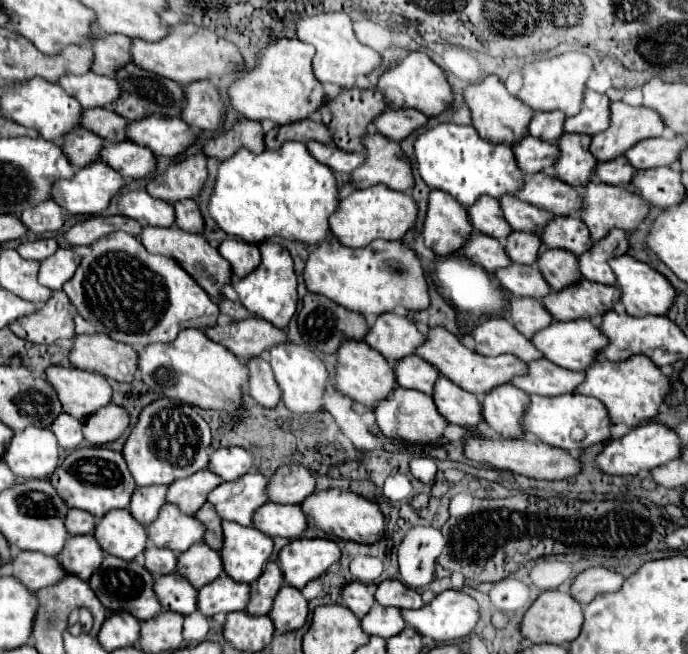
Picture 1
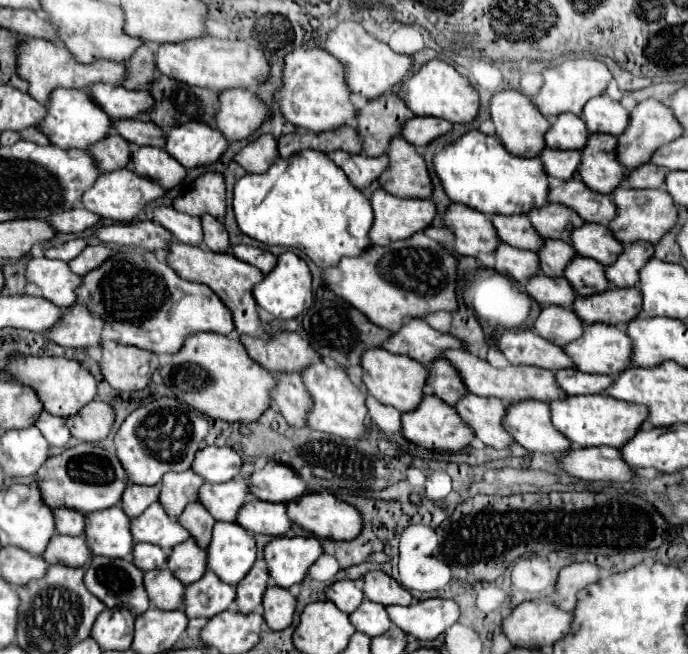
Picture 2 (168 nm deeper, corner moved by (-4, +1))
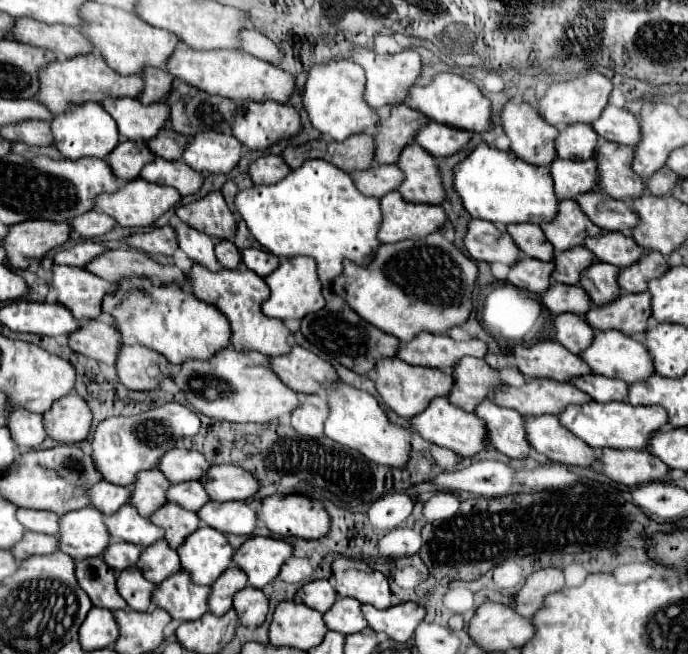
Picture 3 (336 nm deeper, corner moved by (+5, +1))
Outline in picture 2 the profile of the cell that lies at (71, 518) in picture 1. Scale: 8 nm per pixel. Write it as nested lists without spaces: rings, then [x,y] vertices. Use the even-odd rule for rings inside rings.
[[[56,509],[56,529],[60,535],[82,535],[86,517],[72,509]]]

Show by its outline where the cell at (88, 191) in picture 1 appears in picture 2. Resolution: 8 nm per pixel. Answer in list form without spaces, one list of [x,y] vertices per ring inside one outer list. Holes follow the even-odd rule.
[[[124,167],[124,169],[110,171],[110,173],[102,173],[96,179],[96,183],[88,191],[84,191],[82,205],[84,205],[84,209],[88,209],[104,219],[128,223],[138,215],[138,211],[142,207],[146,207],[148,203],[152,203],[154,199],[158,199],[162,195],[164,195],[164,189],[160,185],[156,185],[150,179],[144,179],[144,177],[136,175],[134,171],[130,171],[128,167]]]

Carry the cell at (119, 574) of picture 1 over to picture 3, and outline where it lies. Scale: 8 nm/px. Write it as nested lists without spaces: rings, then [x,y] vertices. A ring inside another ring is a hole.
[[[101,557],[77,561],[77,581],[95,607],[105,607],[109,611],[127,607],[127,603],[117,593],[115,573],[107,563],[103,563]]]

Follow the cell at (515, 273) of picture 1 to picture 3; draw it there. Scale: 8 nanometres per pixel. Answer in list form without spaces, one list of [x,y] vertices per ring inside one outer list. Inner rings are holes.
[[[553,283],[543,295],[543,305],[553,313],[573,313],[573,315],[583,315],[583,311],[589,311],[593,307],[591,299],[587,299],[587,291],[583,291],[579,285],[563,285],[563,283]]]

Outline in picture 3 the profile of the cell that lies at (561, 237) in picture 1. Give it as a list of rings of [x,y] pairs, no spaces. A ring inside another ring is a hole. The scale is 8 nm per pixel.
[[[619,231],[603,233],[599,237],[589,237],[585,239],[585,247],[589,247],[599,261],[617,267],[627,267],[627,263],[635,263],[635,259],[639,259],[639,255],[643,255],[645,251],[631,237]]]

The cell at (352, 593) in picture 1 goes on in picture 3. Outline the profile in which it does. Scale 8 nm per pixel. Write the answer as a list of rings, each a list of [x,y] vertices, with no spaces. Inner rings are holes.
[[[327,579],[305,583],[295,593],[295,601],[303,603],[303,605],[319,611],[319,613],[327,611],[335,599],[337,599],[337,593],[335,593],[331,581],[327,581]]]

